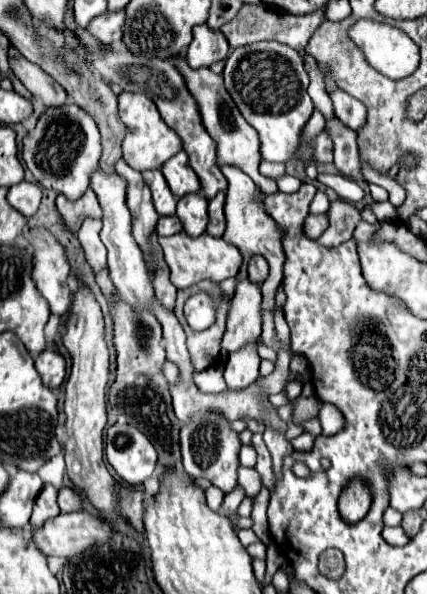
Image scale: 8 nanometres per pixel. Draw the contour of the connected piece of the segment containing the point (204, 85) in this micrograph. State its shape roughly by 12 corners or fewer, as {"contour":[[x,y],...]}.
{"contour":[[172,62],[196,98],[204,128],[218,144],[218,166],[238,166],[264,190],[258,134],[210,68]]}

